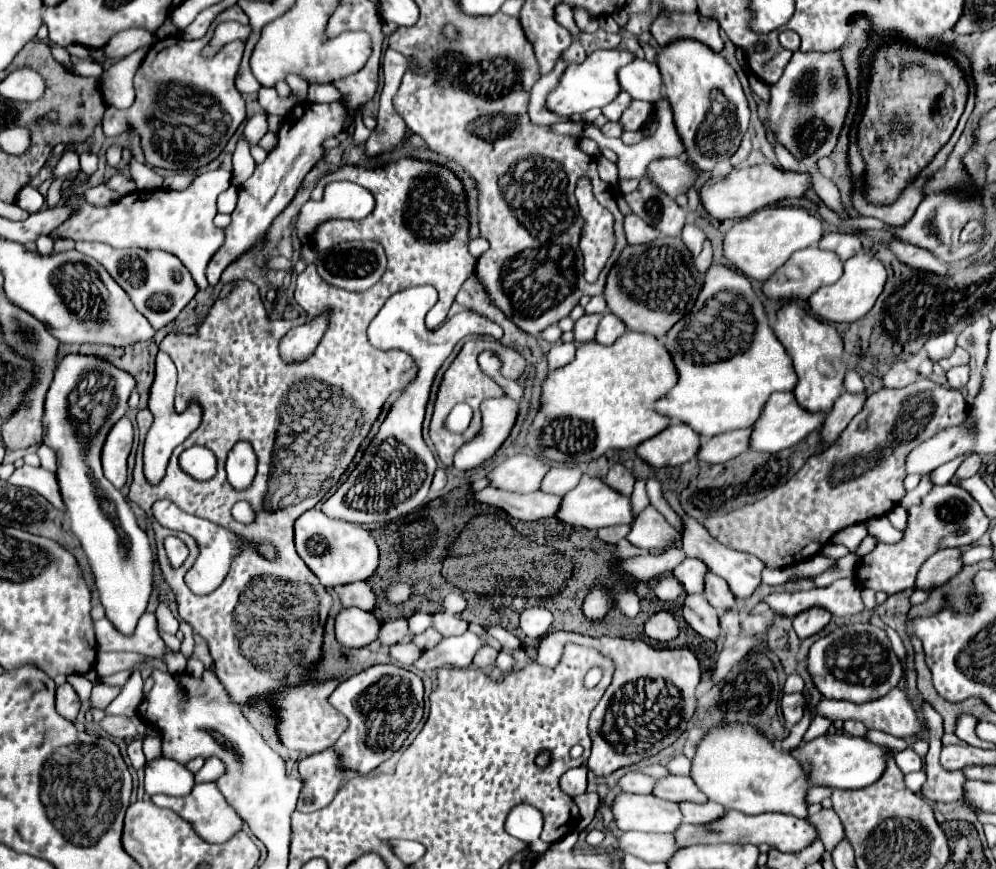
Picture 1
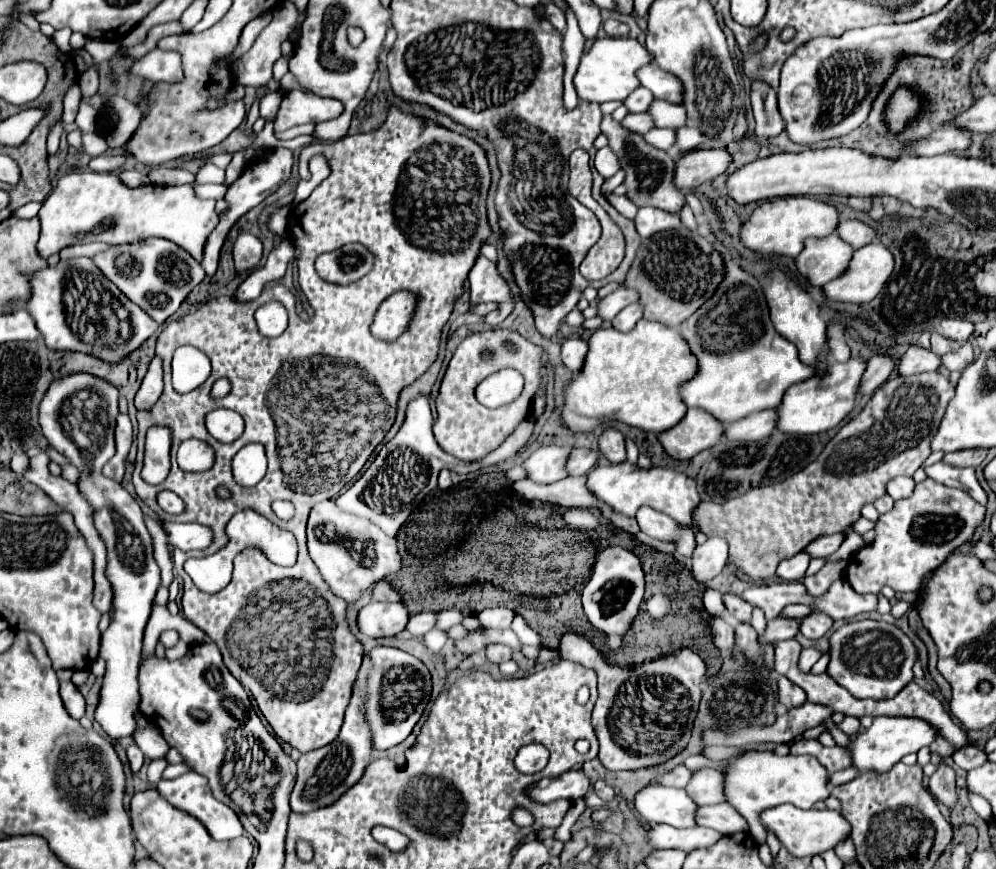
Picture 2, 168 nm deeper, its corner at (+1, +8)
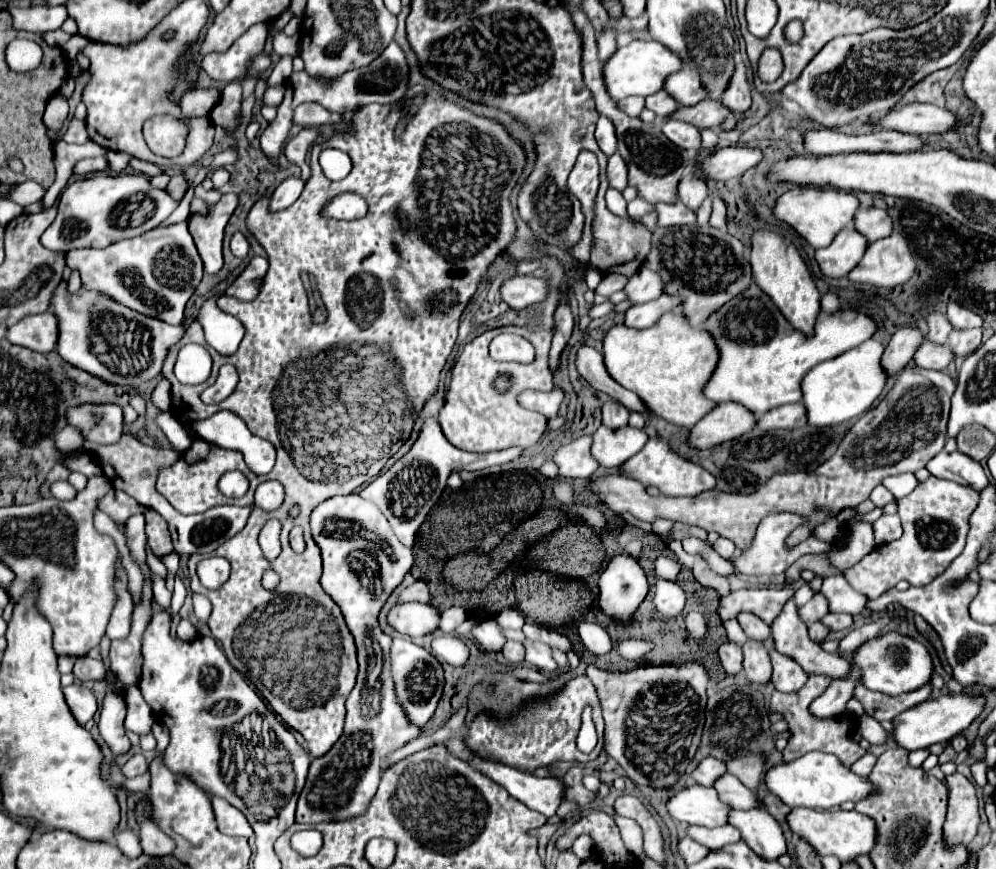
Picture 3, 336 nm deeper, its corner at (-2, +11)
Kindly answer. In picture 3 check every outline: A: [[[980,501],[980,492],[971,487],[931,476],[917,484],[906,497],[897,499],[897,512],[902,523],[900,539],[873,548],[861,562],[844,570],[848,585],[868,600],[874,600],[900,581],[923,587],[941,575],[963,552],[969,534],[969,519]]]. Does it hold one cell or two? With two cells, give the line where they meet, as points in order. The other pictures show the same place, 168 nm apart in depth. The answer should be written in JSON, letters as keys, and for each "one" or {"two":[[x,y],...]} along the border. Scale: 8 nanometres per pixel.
{"A":"one"}

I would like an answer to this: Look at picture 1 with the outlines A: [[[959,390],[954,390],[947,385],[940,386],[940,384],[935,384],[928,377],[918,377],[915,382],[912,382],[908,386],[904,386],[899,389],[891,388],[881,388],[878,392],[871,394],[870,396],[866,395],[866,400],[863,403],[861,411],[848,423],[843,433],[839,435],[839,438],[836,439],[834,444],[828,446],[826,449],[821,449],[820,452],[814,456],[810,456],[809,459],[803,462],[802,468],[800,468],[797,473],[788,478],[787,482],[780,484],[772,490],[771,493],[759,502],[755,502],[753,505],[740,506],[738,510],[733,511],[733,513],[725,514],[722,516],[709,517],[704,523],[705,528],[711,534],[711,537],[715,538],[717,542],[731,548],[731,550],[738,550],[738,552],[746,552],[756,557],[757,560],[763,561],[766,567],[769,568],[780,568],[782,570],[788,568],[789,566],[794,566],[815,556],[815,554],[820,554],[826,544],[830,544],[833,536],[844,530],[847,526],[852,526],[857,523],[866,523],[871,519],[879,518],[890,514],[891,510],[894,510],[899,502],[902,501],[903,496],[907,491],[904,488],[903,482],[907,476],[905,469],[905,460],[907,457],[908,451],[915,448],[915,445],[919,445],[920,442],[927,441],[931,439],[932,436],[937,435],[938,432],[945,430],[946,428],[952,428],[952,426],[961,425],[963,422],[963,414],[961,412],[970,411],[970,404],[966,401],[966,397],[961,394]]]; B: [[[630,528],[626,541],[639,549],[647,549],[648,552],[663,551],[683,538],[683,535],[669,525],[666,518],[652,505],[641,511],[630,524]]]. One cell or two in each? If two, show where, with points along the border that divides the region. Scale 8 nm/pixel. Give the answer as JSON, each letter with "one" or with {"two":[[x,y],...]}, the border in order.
{"A":"one","B":"one"}

